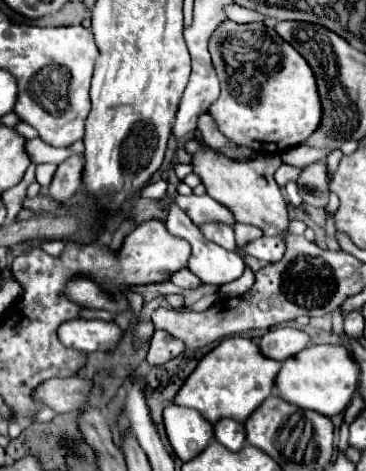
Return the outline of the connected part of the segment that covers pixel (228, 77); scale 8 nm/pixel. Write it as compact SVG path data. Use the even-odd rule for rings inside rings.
M225 20L209 38L209 52L221 80L221 94L207 112L225 138L253 148L257 154L281 154L291 146L303 144L317 130L321 102L317 98L313 70L309 70L309 64L293 46L277 38L273 28L261 22L237 24ZM267 30L269 58L261 58L267 56Z

